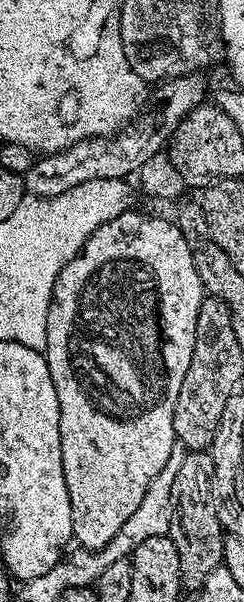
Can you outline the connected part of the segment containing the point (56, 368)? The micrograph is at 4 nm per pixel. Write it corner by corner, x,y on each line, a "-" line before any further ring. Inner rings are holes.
138,209
125,211
120,217
108,221
108,225
100,225
88,237
88,241
68,265
58,275
54,286
54,296
50,302
48,313
48,341
45,356
48,361
48,373
52,373
52,385
56,385
56,401
60,401
60,453
64,461
64,481
68,481
68,497
72,501
72,525
74,539
83,548
97,549
108,545
112,537
116,537
120,525
140,509
144,503
144,493
148,493
148,485
168,465
168,457
172,453
172,445
176,442
172,413
176,405
176,397
180,393
180,385
184,381
184,373
188,373
188,365
192,365
192,349
196,345
196,317
200,313
200,305
204,298
204,288
196,269
192,265
192,249
188,249
188,241
179,229
177,222
166,219
153,219
150,215
141,215

